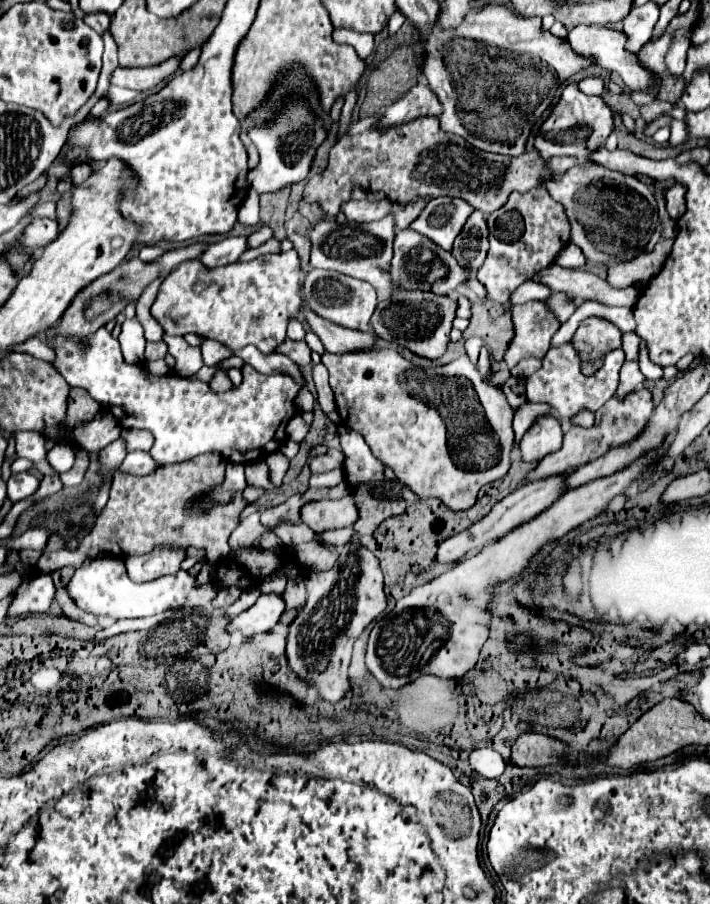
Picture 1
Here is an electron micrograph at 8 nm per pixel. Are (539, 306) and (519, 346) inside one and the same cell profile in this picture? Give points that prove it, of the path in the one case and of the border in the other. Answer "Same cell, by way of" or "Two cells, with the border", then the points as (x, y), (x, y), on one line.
Same cell, by way of (534, 334)

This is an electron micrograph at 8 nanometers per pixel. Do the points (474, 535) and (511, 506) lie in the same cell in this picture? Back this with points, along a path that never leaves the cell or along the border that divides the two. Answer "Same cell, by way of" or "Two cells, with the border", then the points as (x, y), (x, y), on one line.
Same cell, by way of (496, 528)

